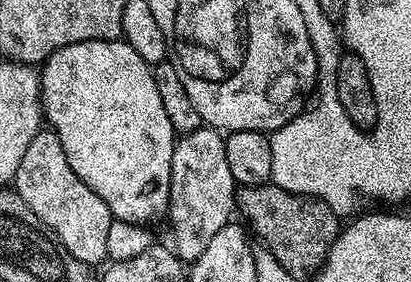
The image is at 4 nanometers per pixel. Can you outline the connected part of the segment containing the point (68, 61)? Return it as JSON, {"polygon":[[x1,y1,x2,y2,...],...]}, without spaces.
{"polygon":[[100,39,99,41,79,41,75,45,67,45,55,53,51,53,44,63,40,64,41,76,41,109,43,119,53,132,59,137,63,147,63,153,67,157,67,165,71,165,73,172,79,176,86,185,91,188,107,205,114,219,122,219,128,223,149,225,152,219,157,219,169,210,169,186,171,185,171,157,173,156,173,144,175,132,167,113,163,109,163,101,159,98,159,89,155,86,153,67,145,63,126,41,121,39]]}

